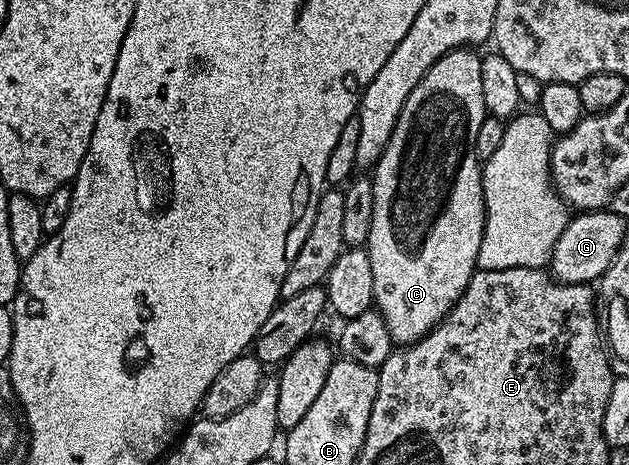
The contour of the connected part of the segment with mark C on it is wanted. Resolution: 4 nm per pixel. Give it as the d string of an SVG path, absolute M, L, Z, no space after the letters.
M469 47L457 48L448 54L444 54L436 63L420 78L416 90L408 94L404 106L398 115L396 126L392 130L390 140L382 157L372 169L374 182L374 205L372 206L372 230L368 234L364 245L368 254L368 262L372 262L372 282L374 283L374 303L377 311L382 313L384 322L388 326L388 334L394 339L395 345L409 346L423 340L430 331L441 322L448 313L454 309L454 303L461 298L468 282L474 273L479 271L478 255L480 254L480 242L484 238L486 229L486 199L482 189L483 161L476 154L476 134L480 130L480 122L484 122L487 116L486 103L484 102L484 85L480 78L482 69L482 56Z

